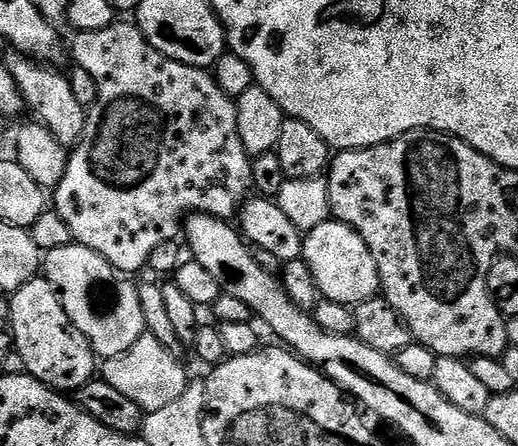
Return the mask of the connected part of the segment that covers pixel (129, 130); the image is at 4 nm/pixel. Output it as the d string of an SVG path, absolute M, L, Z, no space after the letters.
M114 22L103 30L78 32L72 38L74 39L73 56L77 59L76 67L87 70L97 87L97 97L87 108L83 134L69 152L63 182L59 182L59 186L52 193L51 204L59 214L59 218L63 218L63 222L67 222L67 230L71 230L76 243L82 244L87 250L95 250L95 254L107 258L107 262L111 262L111 266L118 272L133 274L129 272L137 272L148 265L155 246L176 240L182 235L183 221L187 214L208 212L210 216L220 220L232 221L238 215L241 205L245 203L253 188L253 160L247 154L247 150L243 150L243 142L239 139L237 101L217 85L217 79L214 78L212 71L187 66L183 62L175 62L171 58L159 54L159 50L155 50L155 46L151 46L151 42L147 42L145 35L133 22L129 22L129 24Z

